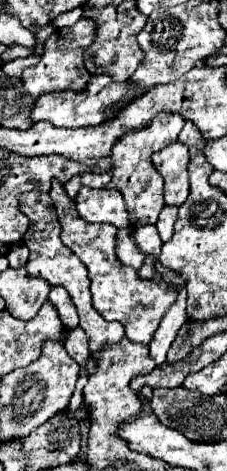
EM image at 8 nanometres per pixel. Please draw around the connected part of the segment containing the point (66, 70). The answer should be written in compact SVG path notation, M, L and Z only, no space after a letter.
M81 18L71 28L55 30L49 36L49 40L45 42L45 52L43 52L39 64L33 68L27 68L23 72L21 80L23 80L25 88L29 90L29 94L37 98L37 96L43 96L49 92L65 92L65 90L85 88L91 74L85 68L83 54L85 54L85 48L95 40L95 30L97 30L97 24L89 18Z

